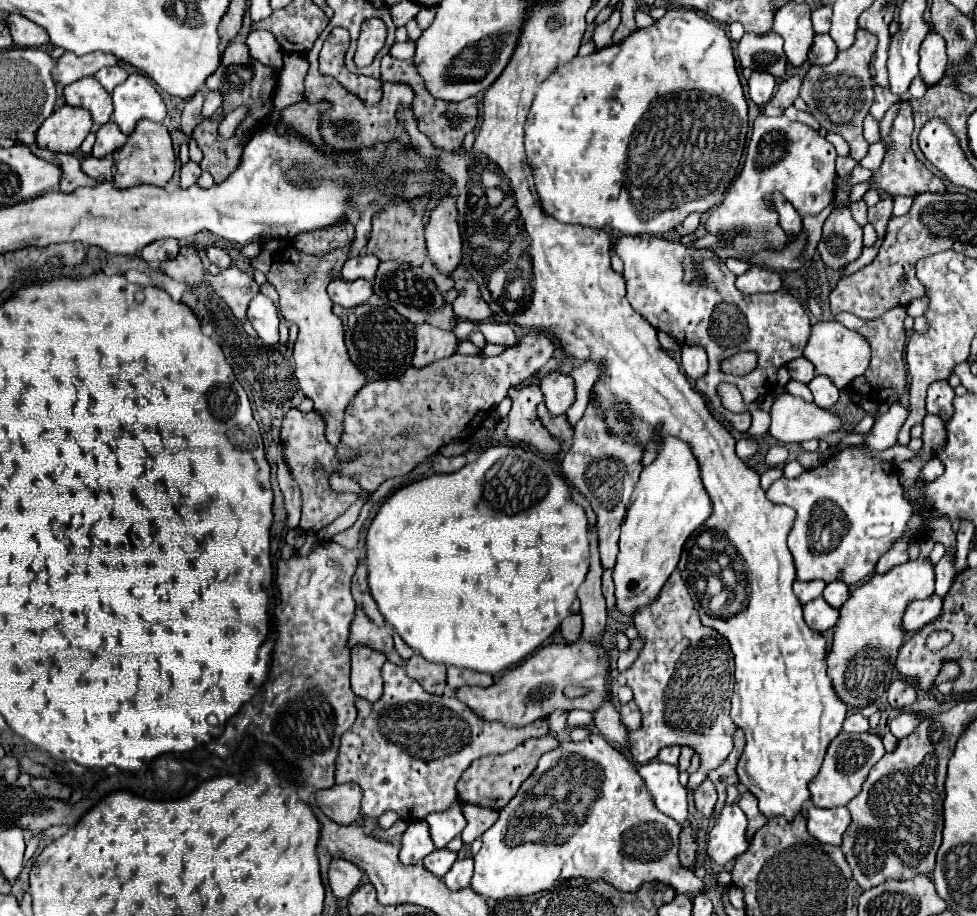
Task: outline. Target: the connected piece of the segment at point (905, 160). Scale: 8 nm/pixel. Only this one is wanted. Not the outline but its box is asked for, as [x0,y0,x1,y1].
[873,102,945,196]

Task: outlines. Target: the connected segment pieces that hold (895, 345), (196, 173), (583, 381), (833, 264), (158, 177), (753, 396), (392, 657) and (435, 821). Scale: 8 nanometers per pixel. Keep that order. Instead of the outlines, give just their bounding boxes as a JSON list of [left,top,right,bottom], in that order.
[[835,308,907,400],[181,162,201,188],[567,361,603,426],[817,208,863,270],[113,120,175,188],[615,236,811,434],[349,606,405,666],[427,800,465,848]]

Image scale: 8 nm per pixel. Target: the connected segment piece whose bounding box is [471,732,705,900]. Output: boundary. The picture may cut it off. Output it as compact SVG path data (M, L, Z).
M593 732L583 742L561 742L557 748L545 752L541 756L537 768L533 770L533 774L521 784L521 788L513 796L513 800L509 800L509 804L505 804L505 808L499 810L497 822L483 834L483 846L475 854L475 874L471 878L471 890L481 894L483 898L501 900L501 898L507 898L507 896L531 896L531 894L547 892L559 880L579 878L581 876L581 878L591 878L591 880L605 880L605 882L609 882L613 888L617 888L621 892L635 892L643 882L649 882L649 880L669 884L677 892L685 892L685 894L687 892L689 894L703 892L705 890L703 880L699 880L689 868L683 868L679 864L679 832L681 832L681 824L677 824L673 818L659 812L659 808L653 804L653 798L649 796L649 790L645 788L645 782L641 780L635 766L627 760L627 756L621 754L619 750L615 750L599 732Z

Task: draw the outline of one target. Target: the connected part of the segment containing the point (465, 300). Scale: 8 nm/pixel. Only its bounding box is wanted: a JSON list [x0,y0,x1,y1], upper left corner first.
[451,268,493,322]

